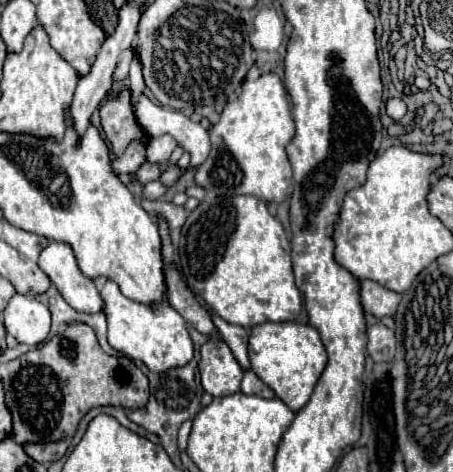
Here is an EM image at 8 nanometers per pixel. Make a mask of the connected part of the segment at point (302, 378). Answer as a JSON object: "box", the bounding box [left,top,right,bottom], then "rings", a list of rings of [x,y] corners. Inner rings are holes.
{"box":[249,323,327,411],"rings":[[[265,323],[265,325],[255,325],[249,335],[249,359],[251,359],[251,369],[255,375],[275,391],[275,395],[287,403],[291,411],[301,411],[321,377],[325,363],[327,363],[327,353],[325,347],[319,339],[319,333],[311,325],[301,325],[301,323]]]}

